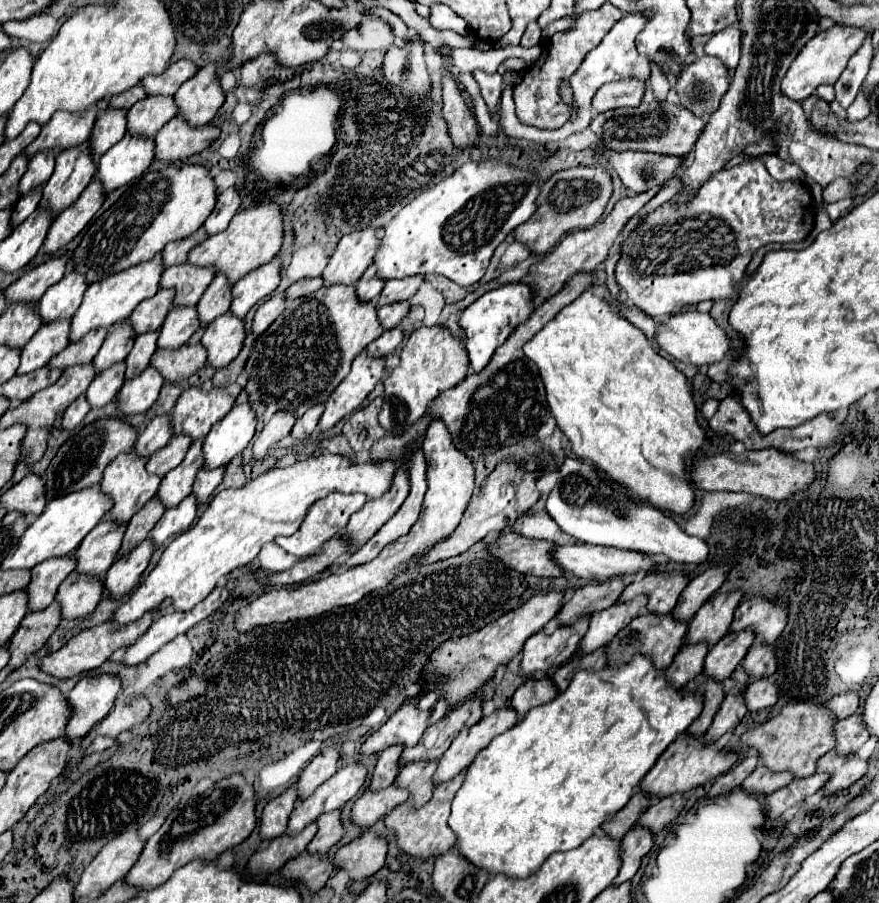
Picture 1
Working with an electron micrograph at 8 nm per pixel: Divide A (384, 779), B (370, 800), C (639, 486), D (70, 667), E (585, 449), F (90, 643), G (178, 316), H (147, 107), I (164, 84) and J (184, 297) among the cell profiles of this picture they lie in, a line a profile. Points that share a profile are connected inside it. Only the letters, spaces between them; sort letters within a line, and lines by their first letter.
A
B
C E
D F
G
H
I
J

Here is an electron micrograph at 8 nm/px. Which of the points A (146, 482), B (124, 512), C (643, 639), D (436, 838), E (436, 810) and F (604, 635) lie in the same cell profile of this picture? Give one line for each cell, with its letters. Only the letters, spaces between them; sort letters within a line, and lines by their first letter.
A B
C
D E
F

